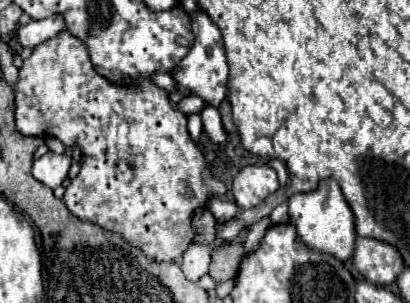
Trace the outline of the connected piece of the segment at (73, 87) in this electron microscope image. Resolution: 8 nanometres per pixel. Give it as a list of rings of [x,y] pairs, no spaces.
[[[62,30],[56,38],[36,46],[32,50],[32,56],[28,60],[24,60],[22,68],[20,68],[20,76],[18,76],[18,82],[16,82],[16,128],[20,134],[24,136],[54,136],[58,138],[66,148],[74,148],[78,146],[80,148],[80,154],[82,154],[82,168],[80,168],[80,174],[70,182],[70,186],[66,188],[66,194],[64,194],[64,204],[66,208],[70,210],[70,214],[78,220],[86,220],[86,222],[92,222],[92,224],[98,224],[100,228],[106,228],[118,236],[122,236],[128,244],[134,244],[134,248],[140,248],[150,260],[154,262],[174,262],[174,264],[180,264],[182,262],[182,254],[186,252],[186,248],[194,242],[194,236],[196,236],[196,228],[192,224],[192,218],[194,218],[194,210],[198,208],[204,208],[208,206],[208,202],[216,196],[224,196],[226,194],[226,186],[222,180],[218,180],[208,164],[206,164],[206,158],[204,154],[200,152],[198,144],[190,138],[188,134],[188,128],[186,128],[186,116],[178,110],[178,104],[170,100],[168,92],[158,88],[156,84],[152,84],[150,80],[142,80],[138,84],[130,84],[130,86],[116,86],[112,82],[108,82],[106,78],[102,78],[92,62],[90,62],[90,56],[88,56],[88,50],[86,46],[74,38],[68,30]]]

